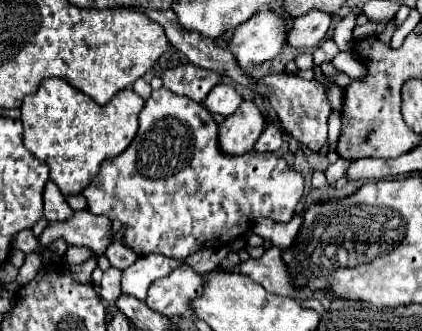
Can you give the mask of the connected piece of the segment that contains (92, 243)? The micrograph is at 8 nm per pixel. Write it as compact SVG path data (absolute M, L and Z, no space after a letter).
M74 211L74 215L66 221L50 221L44 233L38 237L40 243L54 243L56 239L64 239L68 245L86 245L96 255L104 253L104 247L110 243L110 219L102 215L94 215L90 211Z

